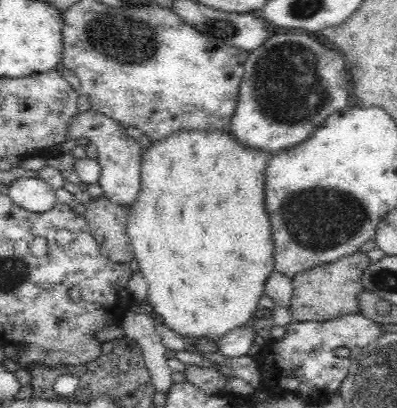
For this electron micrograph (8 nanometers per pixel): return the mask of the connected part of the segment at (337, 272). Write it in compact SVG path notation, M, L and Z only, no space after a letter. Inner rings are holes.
M361 252L341 257L336 261L315 266L313 269L298 273L291 280L293 296L289 309L295 321L330 321L344 315L360 314L358 293L364 288L361 281L371 259Z

